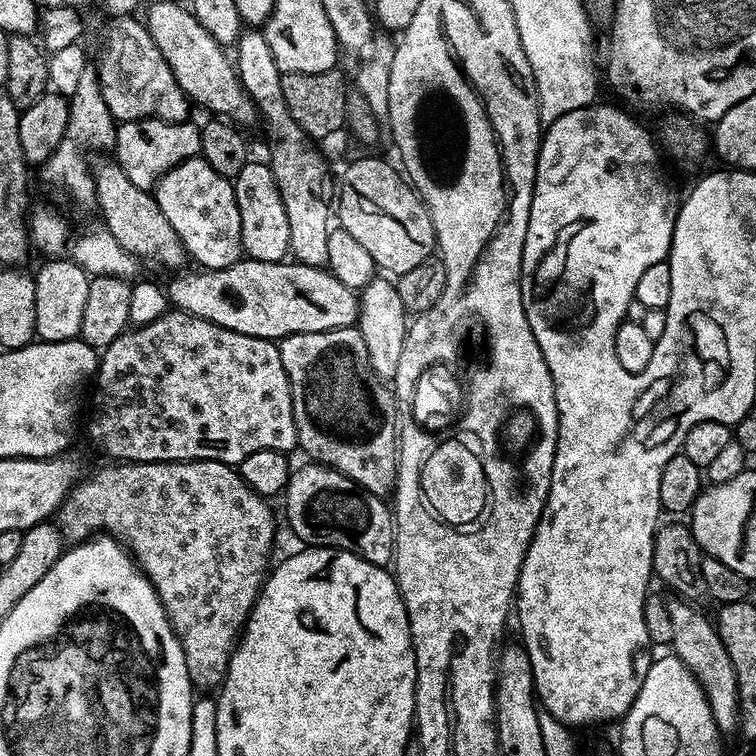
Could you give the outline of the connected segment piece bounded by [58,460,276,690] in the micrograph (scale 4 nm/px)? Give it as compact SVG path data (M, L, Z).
M185 460L183 462L169 462L167 464L134 464L131 462L112 462L109 468L100 468L92 477L81 479L73 488L72 493L64 499L58 513L58 527L61 537L68 542L83 542L97 534L107 533L113 540L120 541L127 548L140 565L141 572L147 576L154 586L158 598L180 639L182 650L186 654L186 670L192 679L193 689L212 688L219 689L224 682L224 675L228 672L228 663L232 657L232 650L238 643L238 633L248 623L248 615L256 604L256 598L269 571L268 555L272 552L272 539L276 536L276 520L272 517L272 508L267 499L255 492L240 477L239 471L231 464L223 464L217 460Z

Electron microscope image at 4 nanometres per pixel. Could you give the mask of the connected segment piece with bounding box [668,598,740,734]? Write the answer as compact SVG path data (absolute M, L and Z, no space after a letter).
M679 598L668 600L670 614L671 651L694 674L710 702L710 714L714 714L716 729L722 734L736 732L740 727L740 699L738 698L738 674L726 646L716 632L715 623L704 612L699 612L695 603Z

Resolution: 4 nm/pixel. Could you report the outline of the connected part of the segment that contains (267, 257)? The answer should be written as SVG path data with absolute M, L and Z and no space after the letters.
M250 162L242 166L234 181L238 214L242 222L243 255L258 262L278 262L289 255L290 227L286 218L286 209L279 196L276 179L267 163Z

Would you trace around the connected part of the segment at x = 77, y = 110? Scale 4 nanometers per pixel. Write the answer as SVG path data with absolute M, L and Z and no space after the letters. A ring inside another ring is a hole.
M85 70L82 74L82 78L78 82L78 86L74 90L74 94L68 100L68 135L62 138L62 142L58 146L58 150L54 150L54 154L50 154L50 158L43 166L39 169L40 176L48 184L53 184L56 188L61 188L70 199L73 200L76 204L89 204L89 206L95 205L96 202L96 178L95 175L90 171L90 164L88 168L88 152L100 152L103 148L108 148L108 150L115 149L116 146L116 129L118 127L118 121L112 117L110 110L106 106L106 98L102 98L102 90L100 89L100 82L97 76L97 73L92 70Z

